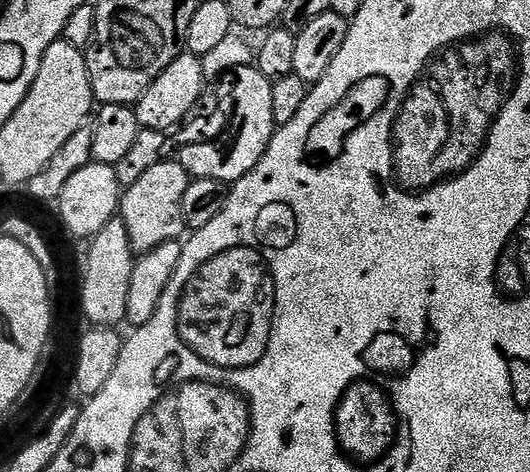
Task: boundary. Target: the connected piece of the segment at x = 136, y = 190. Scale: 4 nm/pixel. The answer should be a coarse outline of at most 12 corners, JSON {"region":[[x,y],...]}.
{"region":[[153,165],[122,192],[132,252],[182,236],[188,173]]}

